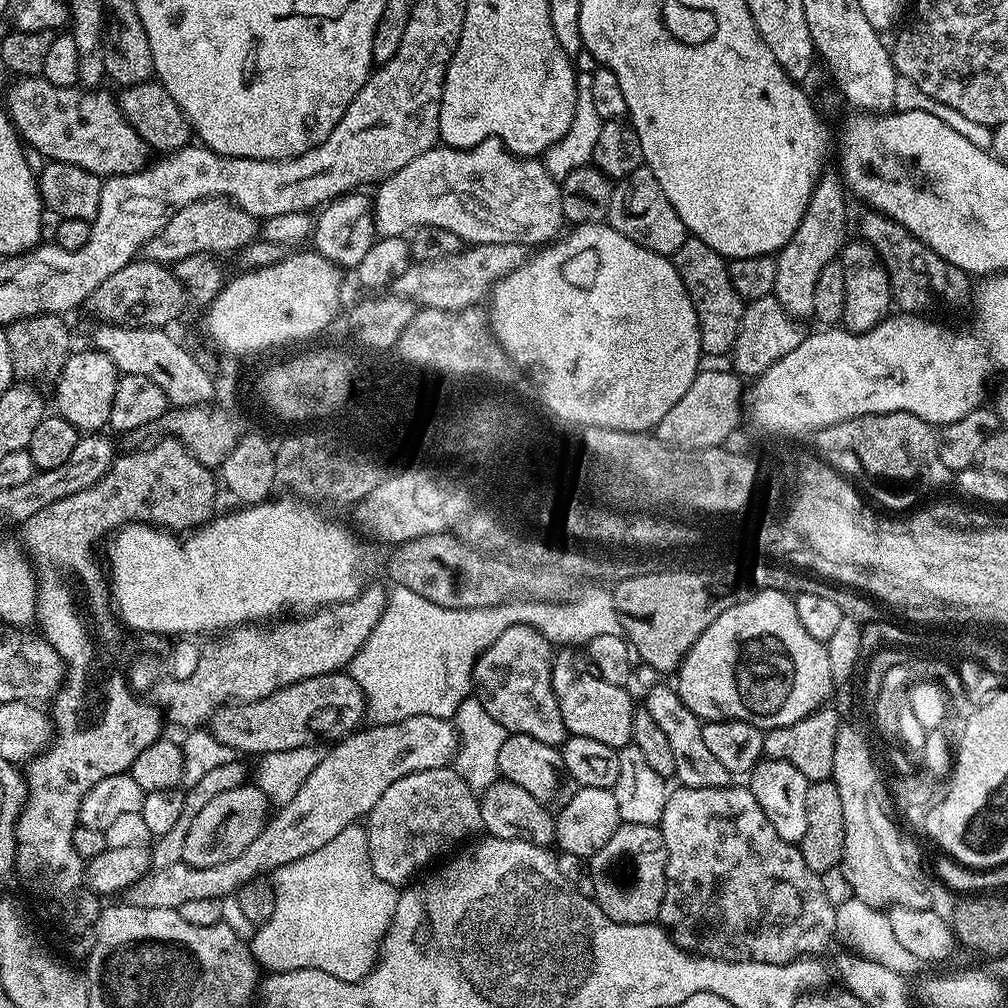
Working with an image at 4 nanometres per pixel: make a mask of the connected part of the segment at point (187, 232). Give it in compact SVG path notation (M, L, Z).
M211 196L190 206L182 206L168 219L166 226L154 238L144 243L142 256L145 260L154 260L158 264L174 266L182 258L199 252L230 252L236 254L258 236L257 217L246 214L230 200L222 196Z

